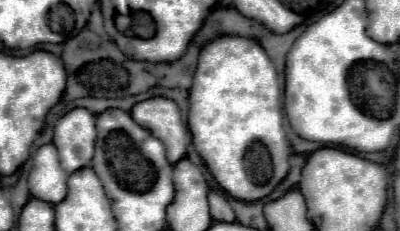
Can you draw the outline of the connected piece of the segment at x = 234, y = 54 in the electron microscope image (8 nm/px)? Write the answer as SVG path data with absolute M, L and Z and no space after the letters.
M222 35L202 47L188 97L192 143L218 185L240 201L258 201L288 173L290 143L284 131L278 75L262 45Z

